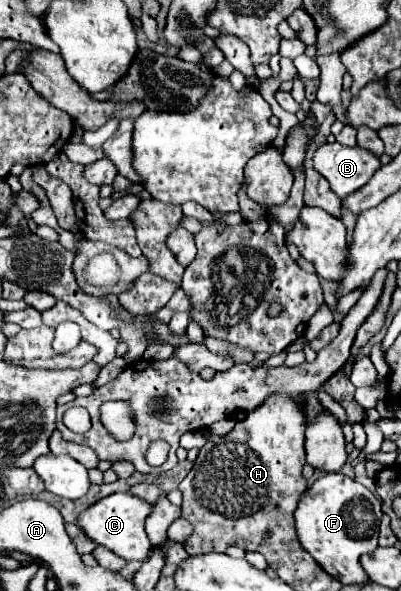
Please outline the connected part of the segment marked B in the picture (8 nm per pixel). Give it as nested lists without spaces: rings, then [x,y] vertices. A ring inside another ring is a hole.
[[[326,142],[314,154],[314,168],[330,182],[330,188],[340,198],[362,188],[380,166],[378,156],[360,146],[348,148],[338,142]]]

